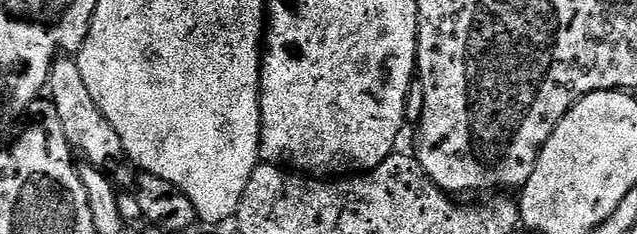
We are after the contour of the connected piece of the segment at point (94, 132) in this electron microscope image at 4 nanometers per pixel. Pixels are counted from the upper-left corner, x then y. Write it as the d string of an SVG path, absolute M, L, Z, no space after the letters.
M61 56L52 65L52 72L48 76L47 92L50 94L52 105L58 111L58 119L62 119L62 131L66 131L66 139L72 144L73 150L79 156L81 153L87 164L104 174L111 175L117 186L127 186L124 184L128 180L130 182L133 180L134 173L126 164L122 139L118 135L118 131L114 131L114 127L110 127L110 119L106 119L106 115L102 115L98 103L94 103L90 90L86 88L86 82L82 80L82 71L78 71L76 62L71 56Z

